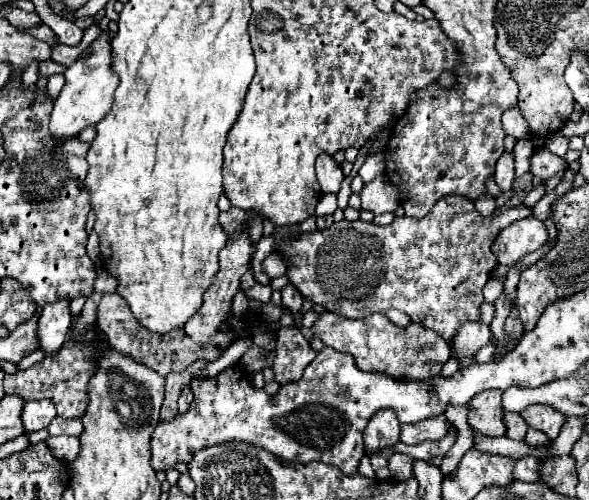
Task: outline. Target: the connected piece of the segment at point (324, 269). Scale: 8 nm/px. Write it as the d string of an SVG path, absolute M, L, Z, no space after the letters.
M449 196L441 198L421 220L403 216L389 226L341 220L327 230L301 234L297 240L285 242L281 252L289 266L291 284L329 312L345 318L365 318L395 308L405 312L411 322L435 330L449 342L461 324L479 320L483 286L497 266L491 252L493 240L503 228L529 214L531 208L521 204L483 218L467 198Z

